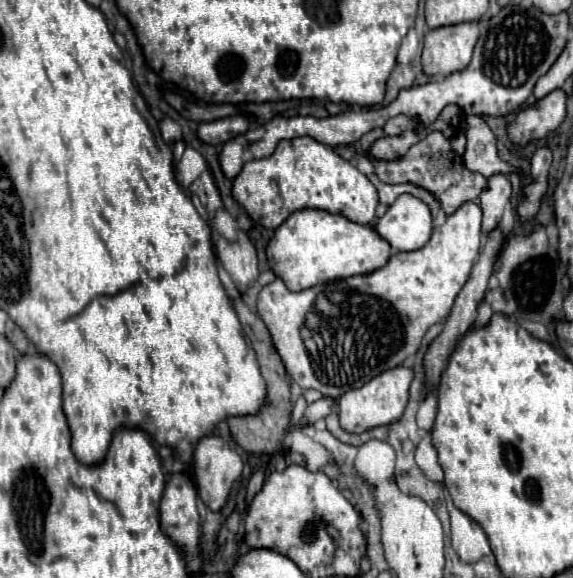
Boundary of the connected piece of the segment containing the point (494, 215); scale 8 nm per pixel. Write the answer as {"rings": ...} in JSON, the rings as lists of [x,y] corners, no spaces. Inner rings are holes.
{"rings":[[[505,175],[489,177],[487,189],[479,195],[479,205],[483,211],[483,223],[481,223],[483,235],[489,235],[493,229],[497,229],[505,205],[509,203],[509,197],[511,197],[511,183],[507,181],[507,177]]]}

